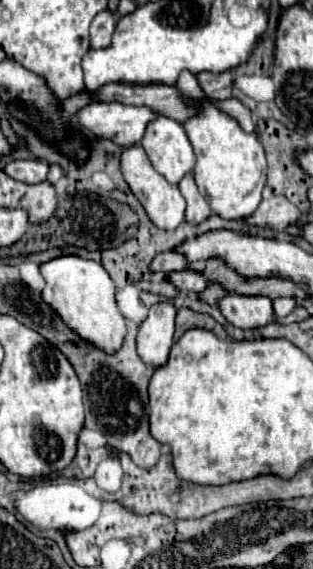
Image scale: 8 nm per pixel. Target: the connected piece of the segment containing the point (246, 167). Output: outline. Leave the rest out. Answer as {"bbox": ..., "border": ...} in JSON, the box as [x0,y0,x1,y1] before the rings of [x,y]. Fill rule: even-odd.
{"bbox":[183,105,267,221],"border":[[[205,105],[203,111],[189,119],[183,127],[197,155],[193,169],[197,187],[211,211],[221,219],[239,221],[251,217],[261,203],[261,191],[267,181],[267,161],[259,137],[245,133],[235,119],[213,105]]]}

